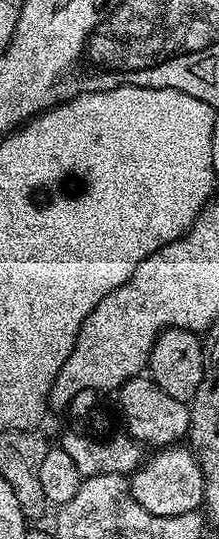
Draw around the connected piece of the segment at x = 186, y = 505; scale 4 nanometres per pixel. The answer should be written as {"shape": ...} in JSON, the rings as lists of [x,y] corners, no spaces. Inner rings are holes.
{"shape":[[[178,443],[156,450],[153,458],[146,460],[136,473],[129,477],[131,495],[135,495],[135,503],[143,507],[143,511],[151,511],[151,515],[174,517],[198,512],[202,508],[203,471],[192,448]]]}

